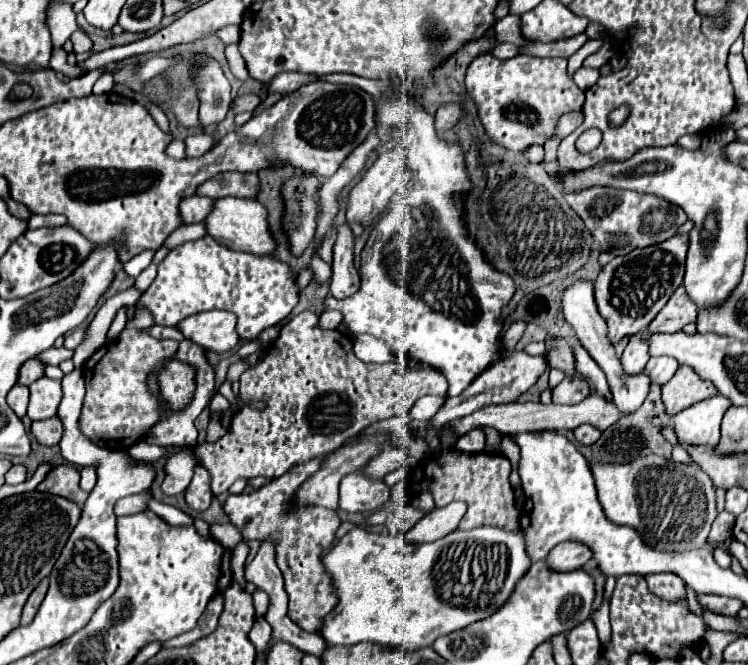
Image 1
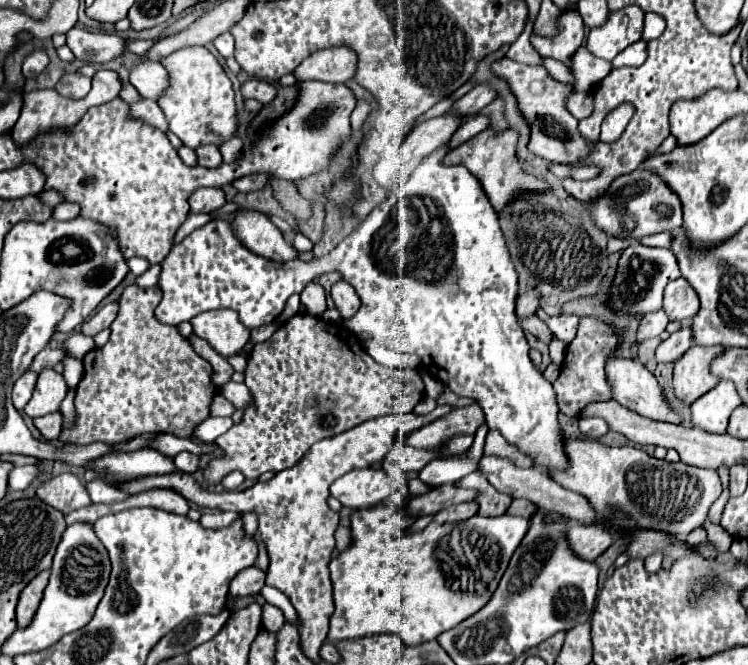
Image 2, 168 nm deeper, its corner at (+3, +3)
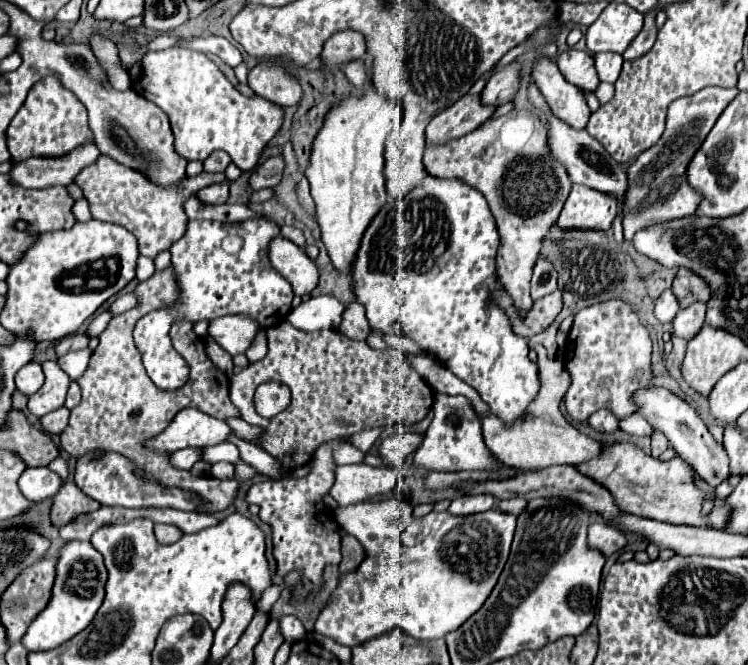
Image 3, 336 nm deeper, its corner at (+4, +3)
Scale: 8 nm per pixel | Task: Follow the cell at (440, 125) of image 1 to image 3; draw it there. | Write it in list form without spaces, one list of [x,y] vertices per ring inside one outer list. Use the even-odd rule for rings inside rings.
[[[509,64],[501,70],[495,70],[493,76],[487,80],[481,92],[481,102],[485,106],[507,104],[513,100],[517,88],[519,88],[519,66]]]

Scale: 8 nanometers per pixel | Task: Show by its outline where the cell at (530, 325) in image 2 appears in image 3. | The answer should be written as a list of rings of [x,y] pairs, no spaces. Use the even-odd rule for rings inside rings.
[[[511,110],[501,118],[485,122],[481,128],[459,140],[445,142],[441,146],[427,146],[423,164],[425,170],[437,178],[461,178],[483,192],[501,236],[497,274],[507,294],[513,298],[515,310],[521,316],[527,314],[533,306],[529,280],[537,260],[537,250],[541,248],[541,238],[545,238],[547,228],[557,220],[571,190],[565,168],[557,158],[553,158],[553,154],[549,154],[547,126],[527,110]]]

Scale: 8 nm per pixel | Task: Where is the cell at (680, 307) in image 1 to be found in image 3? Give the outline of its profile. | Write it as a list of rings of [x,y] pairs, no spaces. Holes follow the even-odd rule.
[[[679,270],[673,280],[671,290],[673,290],[681,310],[695,302],[709,300],[709,286],[705,286],[705,282],[701,282],[701,278],[697,278],[697,274],[693,274],[691,270]]]

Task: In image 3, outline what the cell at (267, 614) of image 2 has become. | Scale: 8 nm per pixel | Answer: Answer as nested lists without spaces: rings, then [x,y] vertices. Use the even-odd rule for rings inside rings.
[[[281,616],[279,618],[279,632],[281,632],[281,636],[291,644],[291,642],[295,642],[295,640],[301,640],[303,636],[305,636],[305,628],[303,628],[303,624],[295,618],[295,616]]]

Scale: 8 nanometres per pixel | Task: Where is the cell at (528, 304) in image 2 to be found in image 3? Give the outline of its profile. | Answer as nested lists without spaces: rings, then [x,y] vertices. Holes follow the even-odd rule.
[[[537,260],[531,278],[531,298],[537,300],[555,290],[557,290],[557,272],[553,270],[553,266],[549,266],[549,262]]]

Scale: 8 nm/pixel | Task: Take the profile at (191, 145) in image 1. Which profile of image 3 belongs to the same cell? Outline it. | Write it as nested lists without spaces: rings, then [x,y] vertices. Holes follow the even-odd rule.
[[[213,152],[203,164],[205,164],[205,172],[225,172],[225,168],[227,168],[227,164],[231,162],[231,158],[229,158],[229,154],[225,154],[225,152]]]

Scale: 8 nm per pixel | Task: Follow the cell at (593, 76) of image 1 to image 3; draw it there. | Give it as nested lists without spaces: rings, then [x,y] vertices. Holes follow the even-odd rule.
[[[611,52],[595,54],[593,60],[595,60],[595,68],[597,68],[597,74],[599,74],[601,82],[611,82],[613,84],[619,78],[621,64],[623,64],[621,54],[611,54]]]

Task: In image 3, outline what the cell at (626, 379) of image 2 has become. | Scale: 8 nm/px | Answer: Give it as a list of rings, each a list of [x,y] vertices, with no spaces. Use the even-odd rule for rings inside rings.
[[[657,386],[639,388],[633,394],[633,402],[637,406],[637,414],[641,414],[655,430],[663,432],[667,436],[667,440],[673,444],[673,448],[677,450],[677,454],[685,462],[693,464],[697,474],[703,480],[707,480],[711,486],[717,486],[721,480],[729,478],[729,458],[725,454],[725,448],[715,442],[715,438],[709,434],[705,422],[697,416],[697,412],[691,404],[687,404],[683,398],[679,398],[671,390],[657,388]]]

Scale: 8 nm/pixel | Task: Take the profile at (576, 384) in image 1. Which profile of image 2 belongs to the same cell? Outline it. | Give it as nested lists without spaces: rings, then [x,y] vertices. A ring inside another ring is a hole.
[[[590,316],[580,318],[578,334],[568,344],[560,376],[554,382],[554,392],[556,392],[558,406],[560,406],[562,414],[566,414],[570,418],[582,418],[582,412],[588,404],[612,400],[612,386],[606,380],[604,368],[606,368],[606,360],[612,354],[618,354],[620,342],[622,342],[622,332],[616,326],[596,320],[596,318],[590,318]]]

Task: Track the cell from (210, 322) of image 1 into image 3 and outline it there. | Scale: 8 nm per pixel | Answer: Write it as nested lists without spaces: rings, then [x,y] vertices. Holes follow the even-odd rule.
[[[221,316],[209,322],[209,336],[231,356],[243,354],[255,338],[259,326],[247,316]]]

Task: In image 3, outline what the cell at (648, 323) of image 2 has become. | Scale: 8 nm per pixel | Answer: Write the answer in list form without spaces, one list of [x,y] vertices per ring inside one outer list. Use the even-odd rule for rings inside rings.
[[[665,290],[657,300],[655,300],[655,318],[663,324],[667,322],[673,322],[675,314],[677,314],[679,306],[677,306],[677,300],[673,298],[673,292],[671,290]]]

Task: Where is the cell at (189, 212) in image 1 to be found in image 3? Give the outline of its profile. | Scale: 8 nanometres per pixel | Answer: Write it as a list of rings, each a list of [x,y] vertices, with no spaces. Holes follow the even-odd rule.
[[[213,184],[197,192],[197,198],[205,204],[225,204],[229,196],[229,184]]]

